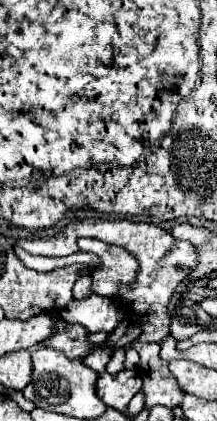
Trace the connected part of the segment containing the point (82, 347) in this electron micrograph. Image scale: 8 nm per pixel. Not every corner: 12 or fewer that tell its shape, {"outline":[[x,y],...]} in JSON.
{"outline":[[59,322],[43,346],[83,360],[95,348],[85,326]]}

